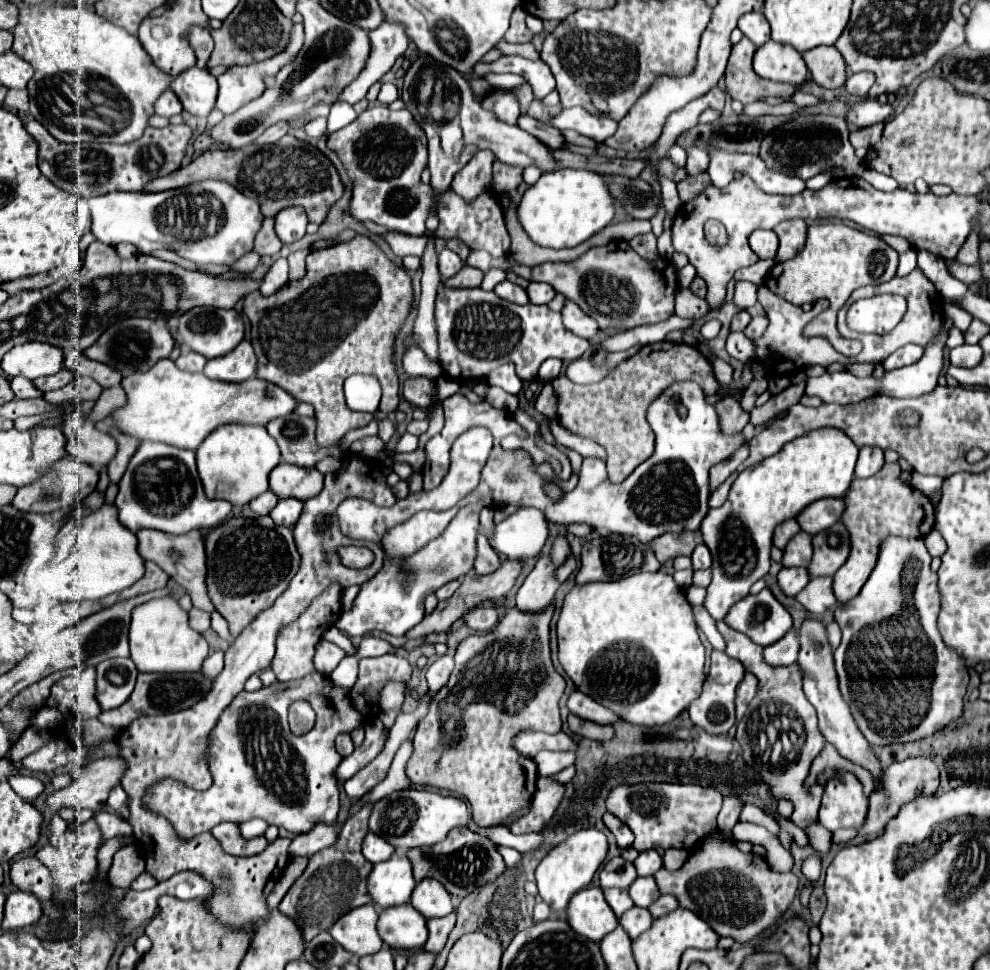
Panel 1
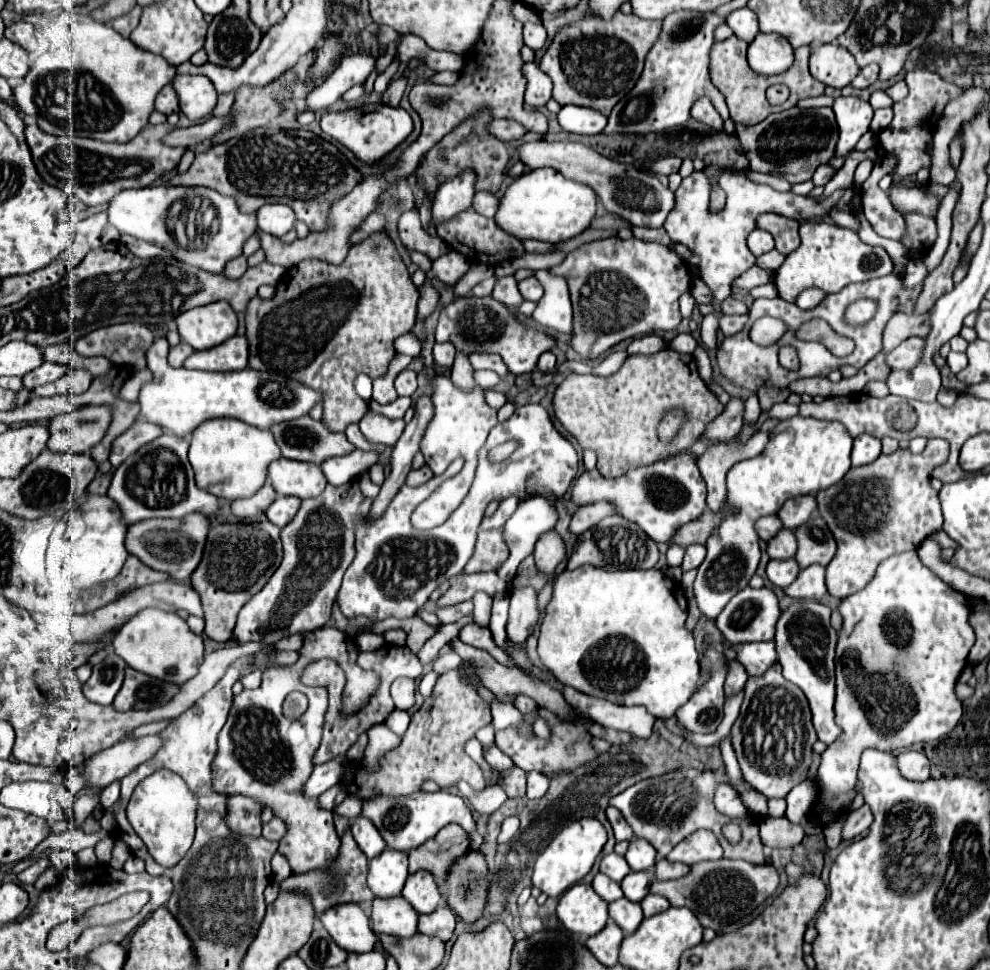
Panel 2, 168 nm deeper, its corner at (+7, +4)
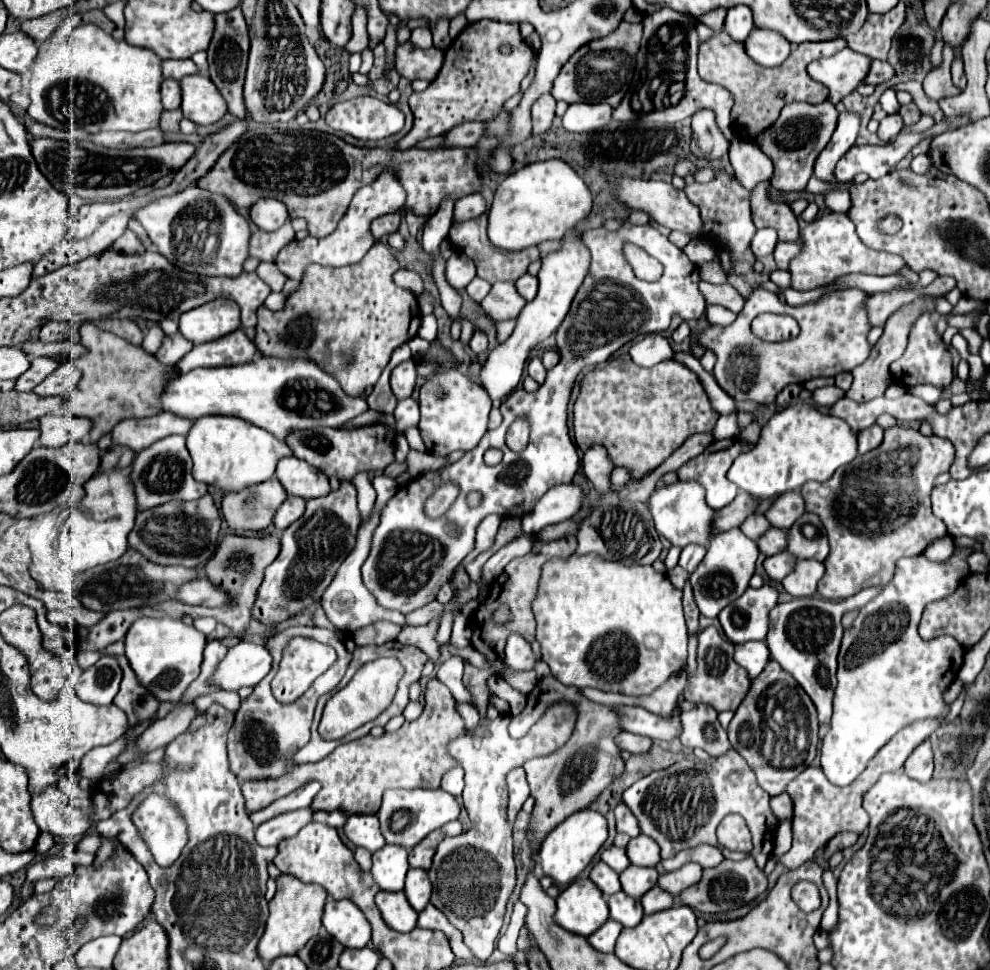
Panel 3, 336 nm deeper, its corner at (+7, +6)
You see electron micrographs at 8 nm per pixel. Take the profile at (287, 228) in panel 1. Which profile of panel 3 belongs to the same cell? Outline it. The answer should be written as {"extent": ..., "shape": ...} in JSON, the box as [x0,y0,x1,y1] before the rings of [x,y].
{"extent":[250,198,288,230],"shape":[[[262,198],[258,200],[252,208],[250,208],[250,220],[260,228],[260,230],[278,230],[280,226],[284,226],[284,222],[288,220],[288,210],[286,206],[282,206],[282,202],[278,200],[270,200],[270,198]]]}

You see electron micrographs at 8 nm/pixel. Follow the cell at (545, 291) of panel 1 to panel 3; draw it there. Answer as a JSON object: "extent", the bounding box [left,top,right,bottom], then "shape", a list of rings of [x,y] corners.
{"extent":[516,274,538,300],"shape":[[[524,274],[522,278],[516,280],[516,288],[518,288],[518,294],[524,298],[524,300],[532,300],[538,292],[538,278],[536,276],[530,276],[530,274]]]}

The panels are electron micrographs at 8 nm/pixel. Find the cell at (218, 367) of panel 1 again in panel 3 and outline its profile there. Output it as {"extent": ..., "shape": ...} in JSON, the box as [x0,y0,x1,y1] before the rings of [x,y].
{"extent":[176,330,256,372],"shape":[[[234,330],[228,336],[222,336],[214,342],[196,344],[186,358],[182,358],[176,368],[178,372],[190,372],[194,368],[206,366],[234,366],[244,364],[256,358],[256,346],[242,330]]]}

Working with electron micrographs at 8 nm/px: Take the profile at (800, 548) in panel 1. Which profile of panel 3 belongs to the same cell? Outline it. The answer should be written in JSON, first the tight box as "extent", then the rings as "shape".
{"extent":[758,528,788,556],"shape":[[[770,528],[760,540],[758,540],[758,548],[764,556],[774,556],[774,554],[780,554],[784,552],[788,546],[788,536],[786,536],[786,530],[780,530],[780,528]]]}

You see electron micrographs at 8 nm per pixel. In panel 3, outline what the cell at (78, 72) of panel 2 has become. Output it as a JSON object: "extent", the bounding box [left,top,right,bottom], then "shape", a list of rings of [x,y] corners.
{"extent":[26,24,164,134],"shape":[[[82,24],[74,28],[66,42],[34,60],[30,78],[30,106],[26,112],[32,120],[58,130],[80,128],[88,134],[98,134],[104,130],[142,132],[146,128],[158,128],[158,120],[164,110],[160,102],[162,80],[162,60],[152,50],[132,46],[126,40],[116,40],[96,24]]]}

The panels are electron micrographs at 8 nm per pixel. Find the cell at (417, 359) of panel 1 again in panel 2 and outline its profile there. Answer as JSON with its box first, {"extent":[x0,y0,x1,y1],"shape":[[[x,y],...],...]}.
{"extent":[394,334,420,358],"shape":[[[404,334],[404,336],[396,338],[394,346],[396,346],[396,352],[408,354],[412,358],[416,358],[420,354],[420,340],[416,336],[410,336],[410,334]]]}

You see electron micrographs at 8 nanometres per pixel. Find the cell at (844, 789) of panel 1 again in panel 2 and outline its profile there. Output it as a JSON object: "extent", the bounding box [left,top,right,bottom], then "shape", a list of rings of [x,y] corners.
{"extent":[818,550,974,796],"shape":[[[916,550],[902,552],[902,554],[886,558],[878,566],[874,580],[866,588],[862,588],[860,592],[856,592],[856,594],[848,596],[846,600],[842,600],[838,610],[844,618],[844,624],[842,624],[842,630],[838,632],[838,646],[836,646],[836,706],[834,706],[834,712],[836,712],[836,724],[842,728],[842,736],[822,752],[822,762],[820,762],[820,768],[818,768],[818,776],[822,778],[822,786],[824,786],[824,790],[828,790],[830,796],[844,794],[844,792],[848,792],[856,786],[856,772],[858,772],[860,756],[862,756],[864,750],[868,750],[868,748],[890,750],[890,752],[892,750],[904,750],[904,748],[908,748],[912,744],[918,744],[918,742],[932,742],[932,740],[936,740],[940,736],[946,736],[948,732],[954,730],[954,726],[958,724],[958,720],[962,716],[962,702],[956,698],[954,686],[956,686],[956,680],[962,674],[964,666],[966,666],[968,652],[974,644],[974,630],[968,624],[968,614],[970,614],[968,598],[964,594],[956,592],[954,588],[950,588],[946,582],[942,582],[930,568],[926,568],[920,562]]]}

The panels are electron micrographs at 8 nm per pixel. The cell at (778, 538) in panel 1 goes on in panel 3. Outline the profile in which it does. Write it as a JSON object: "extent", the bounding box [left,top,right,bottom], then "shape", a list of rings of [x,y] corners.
{"extent":[740,514,770,540],"shape":[[[752,514],[752,516],[748,516],[748,518],[742,522],[742,526],[740,526],[740,530],[742,530],[748,538],[752,538],[752,540],[758,540],[768,528],[770,528],[770,522],[766,520],[764,514]]]}

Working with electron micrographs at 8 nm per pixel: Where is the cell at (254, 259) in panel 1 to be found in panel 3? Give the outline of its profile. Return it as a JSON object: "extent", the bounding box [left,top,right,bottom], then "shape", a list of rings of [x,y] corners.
{"extent":[248,220,294,262],"shape":[[[290,220],[286,222],[286,226],[274,230],[274,232],[256,230],[248,242],[248,256],[254,256],[264,262],[274,262],[278,250],[282,246],[286,246],[292,238],[294,238],[294,230],[290,226]]]}

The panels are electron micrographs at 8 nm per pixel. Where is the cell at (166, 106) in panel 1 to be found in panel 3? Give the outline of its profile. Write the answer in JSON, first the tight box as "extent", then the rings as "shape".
{"extent":[162,80,180,110],"shape":[[[176,80],[162,82],[162,104],[164,104],[164,110],[180,108],[180,84]]]}

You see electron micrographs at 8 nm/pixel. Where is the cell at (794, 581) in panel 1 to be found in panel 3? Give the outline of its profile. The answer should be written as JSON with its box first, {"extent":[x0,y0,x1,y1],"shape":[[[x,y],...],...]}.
{"extent":[764,552,796,580],"shape":[[[780,552],[776,556],[770,556],[764,560],[764,568],[766,568],[766,574],[772,578],[772,580],[784,580],[796,566],[796,558],[790,554],[790,552]]]}

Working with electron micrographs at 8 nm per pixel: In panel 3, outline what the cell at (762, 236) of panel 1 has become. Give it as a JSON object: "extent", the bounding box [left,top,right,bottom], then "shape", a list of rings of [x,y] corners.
{"extent":[752,228,778,258],"shape":[[[762,228],[754,234],[752,238],[752,252],[756,258],[762,258],[762,256],[768,256],[774,252],[774,246],[776,246],[778,238],[776,238],[776,230],[774,228]]]}

